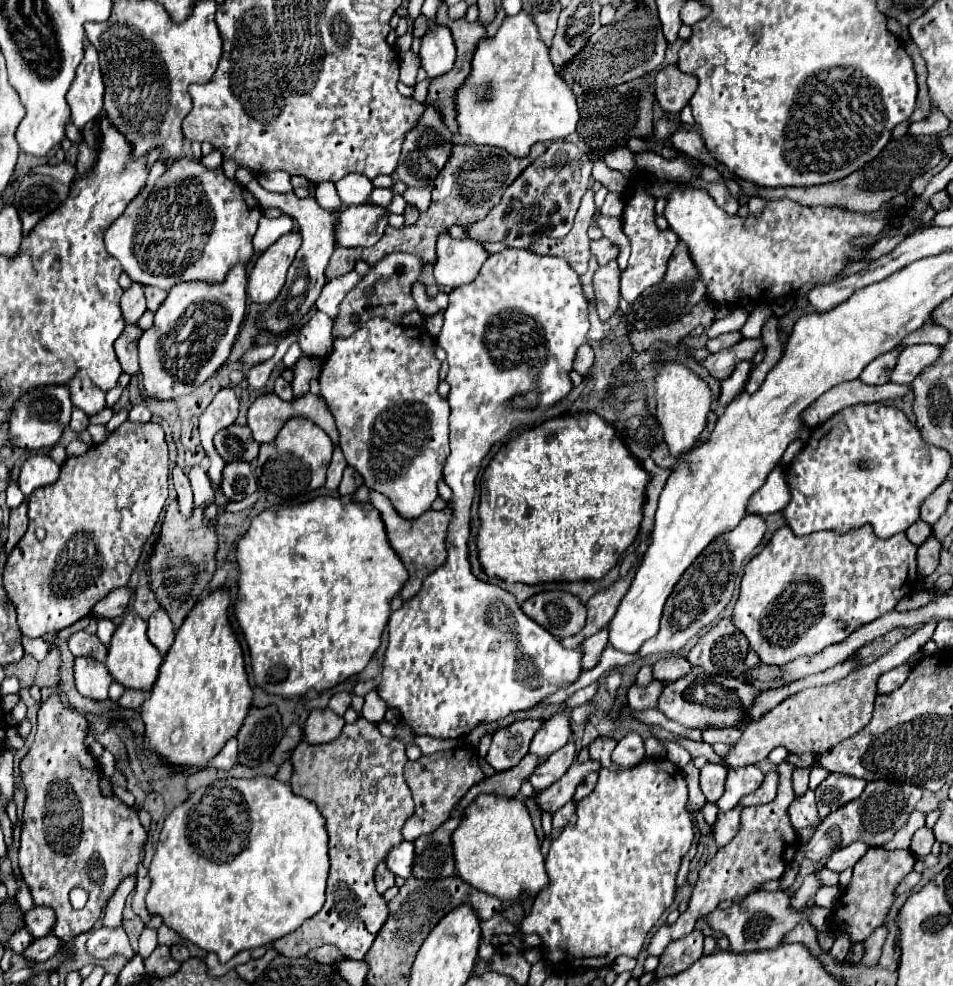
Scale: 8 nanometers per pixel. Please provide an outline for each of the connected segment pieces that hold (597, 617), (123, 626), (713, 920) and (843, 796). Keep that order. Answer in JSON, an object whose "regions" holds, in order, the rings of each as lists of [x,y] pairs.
{"regions":[[[[632,567],[632,571],[630,571],[624,579],[618,579],[614,585],[610,585],[608,589],[596,593],[596,595],[586,603],[586,613],[588,613],[586,625],[582,627],[580,633],[576,633],[576,635],[572,635],[572,637],[564,637],[564,639],[560,641],[564,647],[568,647],[568,649],[580,649],[580,643],[582,643],[584,639],[588,639],[588,635],[594,635],[596,631],[604,629],[604,627],[610,623],[610,619],[612,619],[614,613],[616,613],[618,603],[622,601],[624,593],[626,593],[628,587],[630,587],[630,581],[632,581],[632,577],[634,577],[634,571],[636,571],[636,567]]],[[[134,611],[126,613],[108,645],[106,667],[108,667],[110,675],[114,677],[114,681],[122,683],[122,687],[140,689],[146,693],[154,685],[160,665],[162,665],[162,655],[160,655],[160,651],[156,651],[156,647],[146,637],[146,621]]],[[[758,891],[748,895],[742,903],[732,903],[730,909],[716,909],[710,915],[706,915],[708,925],[722,935],[728,937],[730,949],[734,953],[746,953],[746,951],[762,951],[778,947],[786,933],[792,931],[802,921],[802,911],[790,907],[790,891]]],[[[832,773],[826,777],[818,787],[816,787],[816,805],[818,805],[818,817],[826,817],[846,805],[848,801],[854,801],[862,795],[866,789],[864,779],[856,779],[850,775],[840,775]]]]}

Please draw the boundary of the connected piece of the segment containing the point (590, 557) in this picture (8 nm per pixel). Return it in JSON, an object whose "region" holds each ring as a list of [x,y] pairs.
{"region":[[[596,413],[563,414],[522,431],[492,457],[480,497],[478,557],[488,577],[506,583],[602,579],[640,533],[650,475],[630,455],[614,427]]]}

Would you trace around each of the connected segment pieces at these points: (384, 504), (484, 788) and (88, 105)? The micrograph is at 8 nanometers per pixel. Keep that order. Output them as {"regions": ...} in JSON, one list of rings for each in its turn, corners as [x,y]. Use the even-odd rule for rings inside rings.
{"regions":[[[[370,491],[370,501],[372,505],[380,511],[382,519],[384,519],[384,525],[386,525],[386,531],[388,531],[388,539],[390,539],[390,545],[396,549],[396,553],[402,557],[402,561],[406,563],[408,571],[410,571],[410,579],[408,583],[402,587],[400,591],[400,597],[402,601],[408,601],[412,599],[420,587],[422,587],[422,581],[436,569],[440,567],[446,557],[448,557],[448,549],[446,549],[446,535],[448,535],[448,525],[452,521],[452,507],[448,505],[446,509],[442,511],[426,511],[424,515],[416,517],[416,519],[404,519],[398,515],[398,511],[392,507],[392,503],[388,501],[388,497],[380,495],[378,491]]],[[[526,755],[516,767],[508,769],[508,771],[500,771],[488,779],[484,779],[482,783],[474,785],[466,795],[464,799],[460,799],[460,803],[454,807],[456,813],[462,813],[480,793],[492,793],[492,795],[498,795],[498,797],[514,797],[518,795],[520,791],[520,785],[526,777],[530,777],[530,773],[536,769],[536,763],[538,759],[534,759],[532,755]]],[[[88,45],[82,63],[76,69],[76,79],[72,83],[72,89],[68,91],[72,123],[78,129],[82,129],[88,121],[100,115],[102,95],[104,95],[104,83],[98,65],[98,53],[96,47]]]]}

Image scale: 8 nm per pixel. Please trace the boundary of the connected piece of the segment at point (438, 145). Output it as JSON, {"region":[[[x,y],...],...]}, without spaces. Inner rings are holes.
{"region":[[[424,103],[424,115],[418,119],[416,127],[412,127],[412,131],[408,131],[408,135],[404,137],[400,161],[392,177],[406,183],[406,187],[432,185],[440,169],[450,159],[450,153],[452,153],[452,133],[448,131],[448,127],[444,127],[444,119],[440,117],[440,111],[436,111],[432,103]]]}

